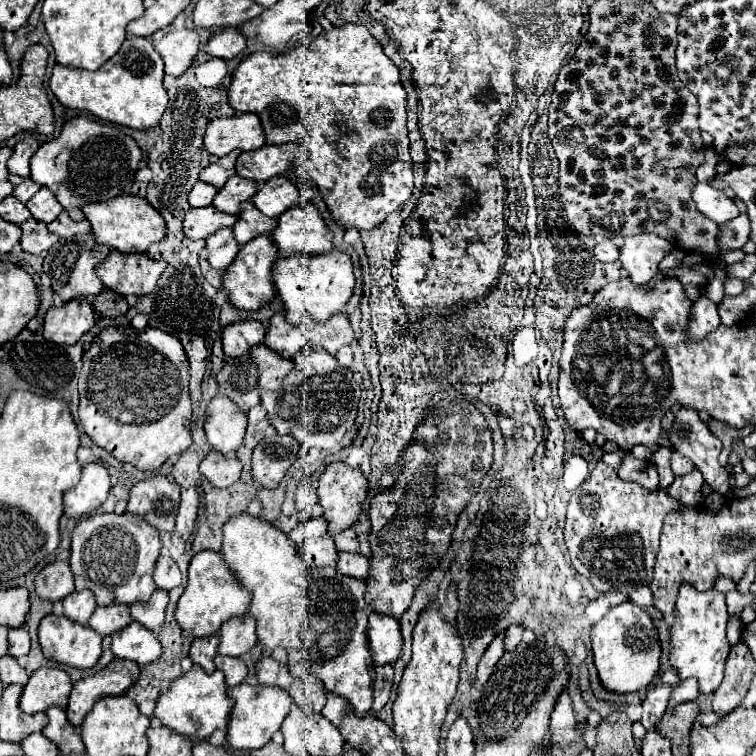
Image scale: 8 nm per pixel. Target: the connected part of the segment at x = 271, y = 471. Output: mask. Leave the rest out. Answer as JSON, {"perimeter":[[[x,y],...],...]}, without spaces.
{"perimeter":[[[272,435],[262,439],[254,447],[252,455],[252,475],[264,489],[276,489],[288,471],[288,467],[296,461],[300,445],[292,435]]]}

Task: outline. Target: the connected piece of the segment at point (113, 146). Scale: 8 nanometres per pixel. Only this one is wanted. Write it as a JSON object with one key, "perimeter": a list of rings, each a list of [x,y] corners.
{"perimeter":[[[88,117],[70,119],[60,135],[44,143],[30,159],[30,179],[48,187],[74,221],[82,221],[82,207],[108,201],[132,187],[142,151],[136,141],[116,125],[102,125]]]}

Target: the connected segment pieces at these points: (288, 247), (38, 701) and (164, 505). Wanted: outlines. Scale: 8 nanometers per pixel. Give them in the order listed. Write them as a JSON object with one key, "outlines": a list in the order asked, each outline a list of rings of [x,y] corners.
{"outlines":[[[[296,205],[278,217],[278,227],[272,233],[272,243],[276,243],[280,257],[294,253],[328,253],[332,251],[332,233],[314,205]]],[[[42,667],[32,673],[28,685],[20,697],[20,709],[24,713],[44,713],[50,707],[68,707],[68,695],[72,681],[66,671],[58,667]]],[[[152,477],[132,487],[128,513],[152,523],[158,531],[174,531],[180,505],[180,485],[168,477]]]]}

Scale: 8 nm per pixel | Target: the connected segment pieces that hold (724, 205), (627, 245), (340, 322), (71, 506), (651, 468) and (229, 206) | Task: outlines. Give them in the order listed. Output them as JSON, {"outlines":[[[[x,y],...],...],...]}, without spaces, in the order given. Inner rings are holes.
{"outlines":[[[[696,183],[692,189],[692,199],[696,203],[696,209],[718,225],[738,217],[740,213],[736,203],[730,197],[726,197],[724,191],[712,189],[708,183]]],[[[640,233],[634,237],[624,237],[624,245],[620,247],[620,263],[628,271],[632,283],[644,285],[658,275],[658,263],[664,259],[668,251],[672,251],[672,245],[666,239],[652,233]]],[[[336,313],[332,319],[324,323],[310,321],[308,325],[310,325],[310,343],[326,349],[330,355],[336,355],[336,351],[342,345],[350,345],[354,339],[354,331],[344,313]]],[[[90,463],[82,469],[82,479],[76,487],[64,495],[64,515],[70,519],[80,519],[96,511],[110,491],[110,475],[104,465]]],[[[632,453],[624,455],[624,463],[616,467],[620,479],[630,479],[632,483],[640,483],[646,489],[658,487],[658,471],[656,465],[648,459],[636,459]]],[[[230,177],[228,183],[218,191],[218,195],[214,197],[214,207],[224,211],[224,213],[232,213],[238,215],[240,211],[240,203],[248,201],[252,195],[256,193],[256,183],[244,177]]]]}

